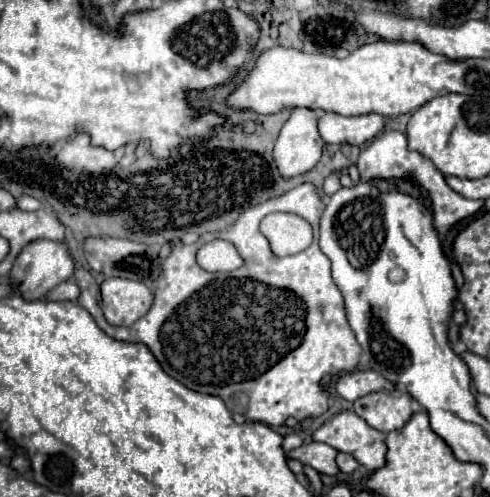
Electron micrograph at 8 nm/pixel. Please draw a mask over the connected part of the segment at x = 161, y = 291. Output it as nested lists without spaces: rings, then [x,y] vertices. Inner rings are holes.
[[[299,184],[297,188],[289,190],[287,194],[279,196],[279,198],[275,198],[275,200],[267,200],[267,204],[259,204],[259,206],[255,206],[255,208],[247,208],[247,212],[243,212],[243,216],[241,216],[229,230],[213,232],[213,234],[203,234],[195,244],[183,244],[181,240],[171,242],[171,254],[161,262],[161,274],[159,274],[159,278],[153,280],[153,294],[155,294],[155,300],[153,300],[151,310],[149,310],[141,320],[137,320],[133,326],[129,326],[129,328],[117,326],[117,328],[115,328],[115,340],[121,340],[121,342],[143,342],[143,344],[153,352],[153,356],[157,358],[157,362],[163,366],[163,370],[165,370],[169,376],[173,376],[173,378],[179,380],[183,386],[187,386],[187,388],[191,388],[191,390],[195,390],[195,392],[205,392],[205,394],[213,394],[213,396],[223,398],[225,406],[227,406],[231,412],[239,412],[239,414],[247,416],[247,418],[253,420],[253,422],[263,422],[263,424],[269,424],[269,426],[273,426],[273,428],[279,428],[279,426],[285,424],[285,420],[287,420],[289,416],[295,416],[297,420],[303,420],[303,418],[307,418],[307,416],[313,416],[313,418],[321,416],[321,414],[327,410],[327,392],[321,390],[319,380],[321,380],[325,374],[337,376],[337,374],[345,374],[345,372],[355,370],[357,364],[359,364],[359,354],[361,354],[361,348],[359,348],[359,344],[357,344],[357,340],[355,340],[355,334],[351,332],[351,326],[347,324],[347,318],[345,318],[343,296],[341,296],[339,288],[335,286],[335,282],[333,282],[333,278],[331,278],[331,262],[329,262],[329,258],[319,250],[319,244],[317,244],[317,238],[319,238],[319,216],[321,216],[321,212],[323,212],[323,208],[325,208],[325,204],[323,204],[323,200],[319,198],[317,188],[315,188],[313,184]],[[271,212],[293,212],[293,214],[297,214],[297,216],[309,220],[309,224],[313,226],[313,238],[315,238],[313,244],[311,244],[307,250],[299,252],[299,254],[285,256],[285,258],[275,258],[275,256],[271,254],[271,248],[269,248],[267,238],[259,232],[259,222],[263,220],[265,214],[271,214]],[[217,238],[231,242],[231,244],[239,250],[239,254],[245,258],[245,266],[241,266],[239,270],[233,270],[233,272],[207,272],[207,270],[203,270],[203,268],[197,264],[195,254],[197,254],[197,250],[199,250],[203,244],[207,244],[207,242],[211,242],[211,240],[217,240]]]

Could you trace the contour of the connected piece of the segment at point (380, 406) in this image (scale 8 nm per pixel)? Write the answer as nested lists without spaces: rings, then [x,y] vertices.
[[[405,390],[371,392],[355,400],[353,410],[379,432],[403,428],[415,414],[411,408],[411,396]]]

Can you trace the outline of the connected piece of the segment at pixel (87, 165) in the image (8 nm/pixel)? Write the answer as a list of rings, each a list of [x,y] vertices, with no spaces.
[[[79,134],[73,140],[69,140],[55,156],[55,162],[63,168],[69,168],[73,172],[103,172],[117,166],[121,160],[125,148],[119,148],[115,152],[109,152],[105,148],[95,148],[89,144],[87,134]]]

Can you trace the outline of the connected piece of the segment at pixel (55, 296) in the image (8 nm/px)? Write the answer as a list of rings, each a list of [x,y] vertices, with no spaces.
[[[67,280],[67,282],[57,284],[57,286],[45,296],[45,300],[47,300],[47,302],[63,302],[63,300],[77,300],[77,296],[79,296],[77,286],[75,286],[71,280]]]

